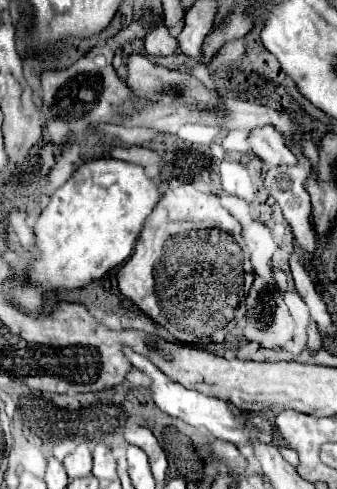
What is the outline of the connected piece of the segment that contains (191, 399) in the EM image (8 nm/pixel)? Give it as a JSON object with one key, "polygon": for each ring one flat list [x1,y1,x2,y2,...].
{"polygon":[[123,346,123,354,127,354,127,360,131,362,131,366,135,366,137,370,141,370,143,374,147,374,147,376,151,378,151,388,149,388,151,400,153,400,153,404,155,404,161,412,165,412,165,414,169,414,169,416,173,416,173,418,179,418,179,420,187,422,189,426,193,426,193,428,197,428,197,430,201,430,201,432,205,432,205,434,209,434,209,436,213,436,213,438,221,438,221,440,233,442,233,444,239,448,242,456,247,460,253,456,252,442,255,434,263,434,263,432,273,434,273,432,275,432,275,428,273,428,261,414,241,412,241,414,243,414,243,420,247,420,247,422,251,424,251,430,247,430,247,428,241,424,241,420,237,420,237,418,229,412,225,400,219,400,219,398,213,398,213,396,205,396,205,394,201,394,201,392,197,392,197,390,189,390,189,388,185,388,185,386,179,386,179,382,167,378,147,356,137,354,137,352,131,352,129,346]]}

